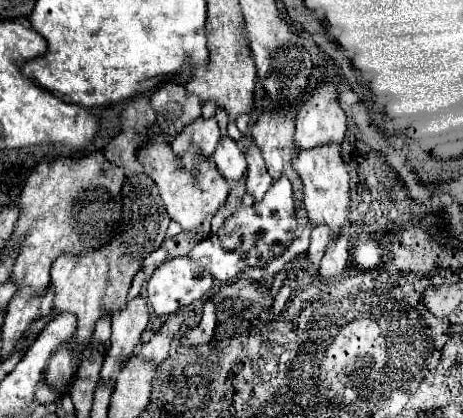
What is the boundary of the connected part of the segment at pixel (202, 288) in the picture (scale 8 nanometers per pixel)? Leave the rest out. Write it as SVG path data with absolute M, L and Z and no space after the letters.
M186 256L174 258L154 270L152 278L146 282L146 300L148 300L150 308L154 310L154 314L170 316L170 314L178 314L182 308L190 306L194 300L204 298L212 290L212 284L214 284L214 280L212 280L210 272L206 272L202 268L202 264L198 264Z

